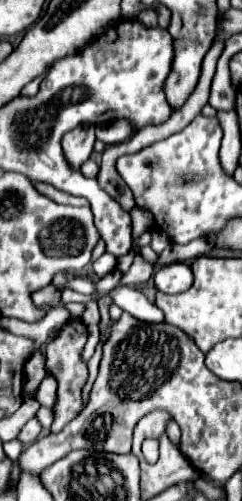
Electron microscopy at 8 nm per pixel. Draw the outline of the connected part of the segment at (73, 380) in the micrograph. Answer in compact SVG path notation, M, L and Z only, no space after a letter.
M66 322L56 338L46 346L46 356L48 356L48 368L52 372L52 376L58 380L58 402L54 406L54 424L52 424L52 432L60 432L70 420L74 420L78 416L78 412L84 408L82 398L80 398L80 390L88 378L88 368L86 364L80 360L80 352L84 348L88 340L88 328L84 322Z

